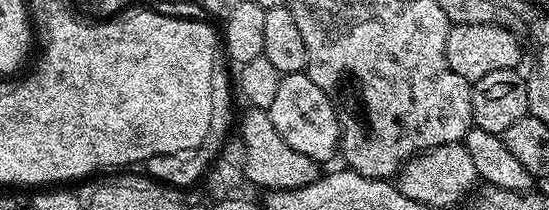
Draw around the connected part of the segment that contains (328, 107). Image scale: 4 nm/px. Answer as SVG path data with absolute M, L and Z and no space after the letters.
M308 74L284 76L268 112L275 129L279 129L279 137L283 137L283 141L287 141L291 149L311 157L319 165L325 165L332 155L338 154L341 122L337 119L337 109L327 93L323 93L323 89L319 89L319 85L315 85L315 81L311 81Z

